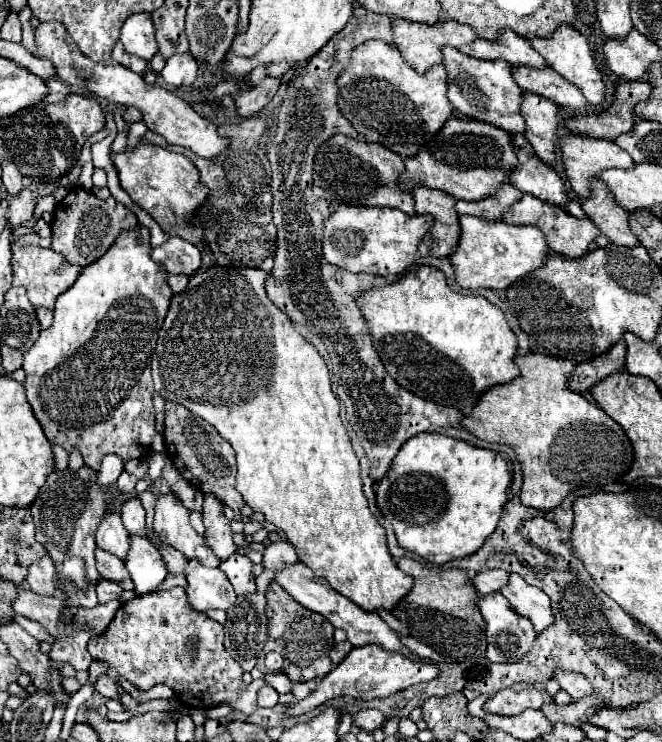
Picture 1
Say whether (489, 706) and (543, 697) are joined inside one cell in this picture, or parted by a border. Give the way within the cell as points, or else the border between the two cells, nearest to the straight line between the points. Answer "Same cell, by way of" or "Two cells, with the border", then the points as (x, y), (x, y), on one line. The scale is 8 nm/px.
Same cell, by way of (511, 695), (524, 695)

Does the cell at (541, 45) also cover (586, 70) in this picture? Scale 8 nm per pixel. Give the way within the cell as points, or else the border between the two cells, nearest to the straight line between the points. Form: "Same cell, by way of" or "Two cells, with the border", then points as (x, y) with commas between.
Same cell, by way of (563, 54)

